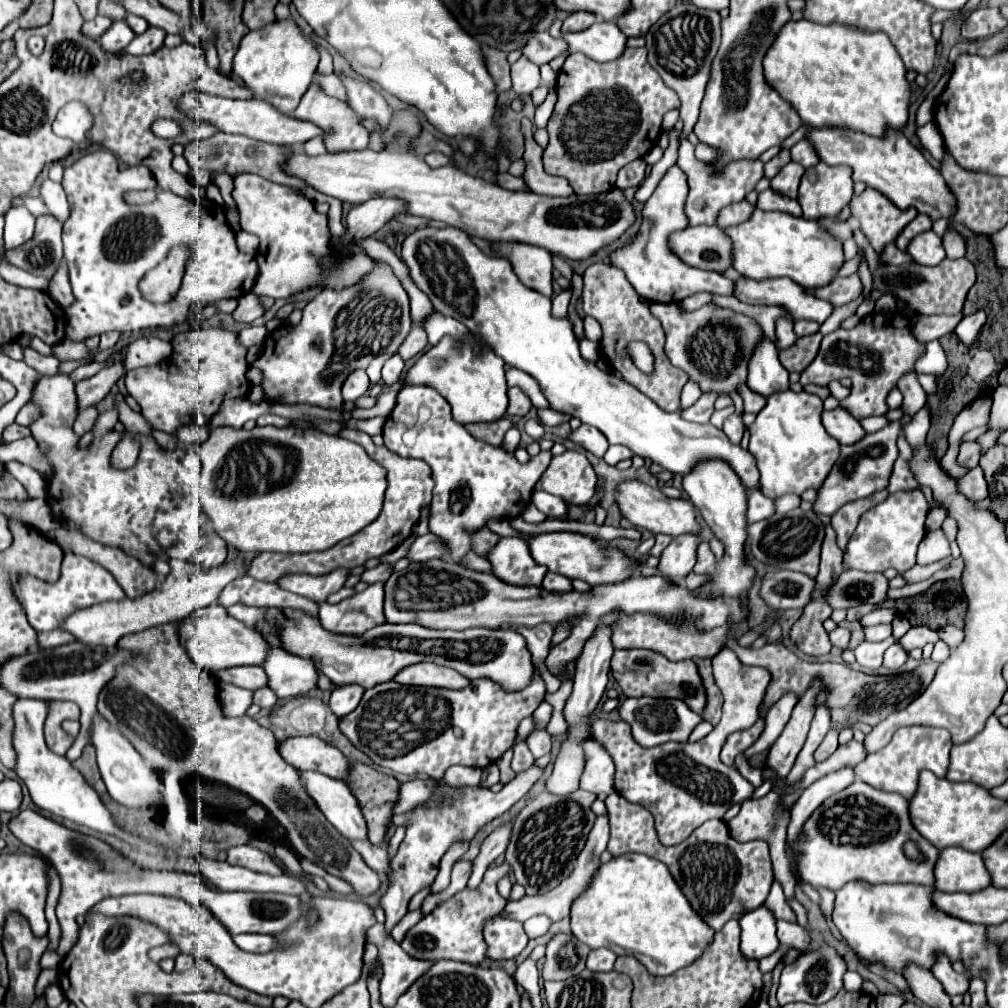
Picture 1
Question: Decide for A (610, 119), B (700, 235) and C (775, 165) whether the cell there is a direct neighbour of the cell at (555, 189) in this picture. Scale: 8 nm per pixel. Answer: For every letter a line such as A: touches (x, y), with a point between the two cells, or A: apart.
A: touches (555, 175)
B: apart
C: apart

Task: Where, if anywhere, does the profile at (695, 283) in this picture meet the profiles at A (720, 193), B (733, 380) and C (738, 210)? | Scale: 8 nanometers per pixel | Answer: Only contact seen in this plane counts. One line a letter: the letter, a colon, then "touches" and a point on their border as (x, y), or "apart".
A: touches (688, 192)
B: touches (663, 302)
C: apart

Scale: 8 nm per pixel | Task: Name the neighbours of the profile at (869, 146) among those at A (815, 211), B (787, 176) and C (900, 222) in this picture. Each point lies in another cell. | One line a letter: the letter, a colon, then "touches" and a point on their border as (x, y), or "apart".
A: touches (840, 165)
B: apart
C: touches (891, 200)

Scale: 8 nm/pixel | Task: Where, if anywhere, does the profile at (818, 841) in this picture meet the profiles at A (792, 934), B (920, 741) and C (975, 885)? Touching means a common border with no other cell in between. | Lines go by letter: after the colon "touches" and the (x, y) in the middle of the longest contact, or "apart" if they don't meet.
A: apart
B: touches (886, 791)
C: touches (934, 867)

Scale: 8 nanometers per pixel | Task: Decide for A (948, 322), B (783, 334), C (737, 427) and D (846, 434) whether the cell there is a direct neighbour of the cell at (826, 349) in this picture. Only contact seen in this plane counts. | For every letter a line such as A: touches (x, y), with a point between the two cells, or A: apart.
A: touches (913, 332)
B: apart
C: apart
D: touches (851, 412)

